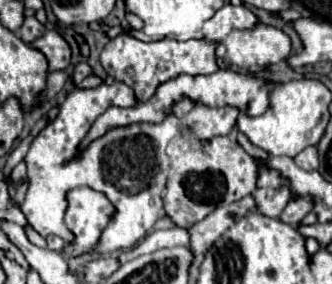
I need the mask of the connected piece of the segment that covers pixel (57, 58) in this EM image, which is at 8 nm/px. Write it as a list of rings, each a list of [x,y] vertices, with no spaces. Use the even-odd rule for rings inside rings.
[[[46,31],[42,37],[32,41],[32,47],[46,55],[50,71],[66,69],[70,65],[70,47],[56,31]]]

